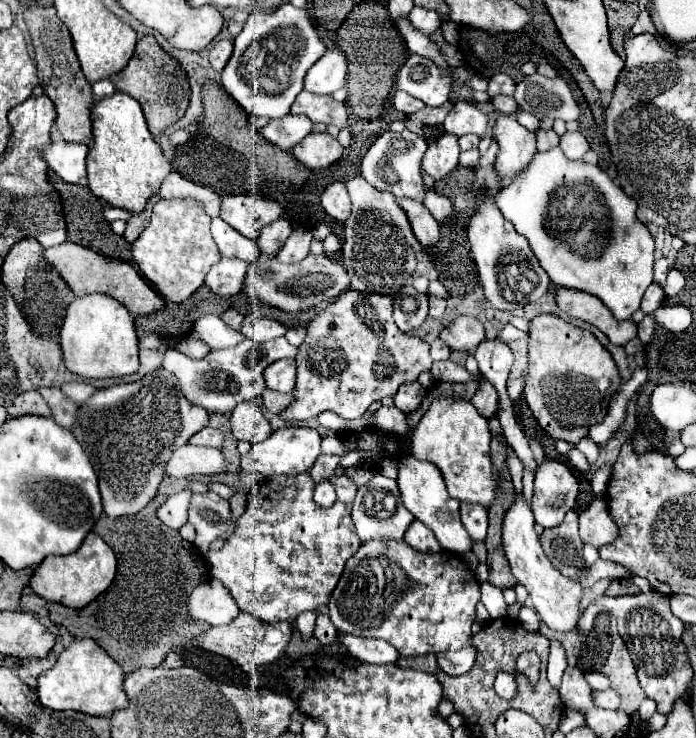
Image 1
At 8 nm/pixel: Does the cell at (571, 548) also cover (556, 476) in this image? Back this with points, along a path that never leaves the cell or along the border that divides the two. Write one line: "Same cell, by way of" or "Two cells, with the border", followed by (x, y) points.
Two cells, with the border (545, 529), (556, 528), (557, 526), (560, 526), (563, 523), (565, 516), (573, 509)

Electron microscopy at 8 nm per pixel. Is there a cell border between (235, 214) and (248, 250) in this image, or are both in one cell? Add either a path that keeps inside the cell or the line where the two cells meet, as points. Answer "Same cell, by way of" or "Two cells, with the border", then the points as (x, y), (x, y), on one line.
Two cells, with the border (220, 217), (239, 234), (258, 243)

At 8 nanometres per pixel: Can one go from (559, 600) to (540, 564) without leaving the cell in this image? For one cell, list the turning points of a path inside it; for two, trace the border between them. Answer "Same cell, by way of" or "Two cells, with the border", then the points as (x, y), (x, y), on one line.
Same cell, by way of (549, 582)

